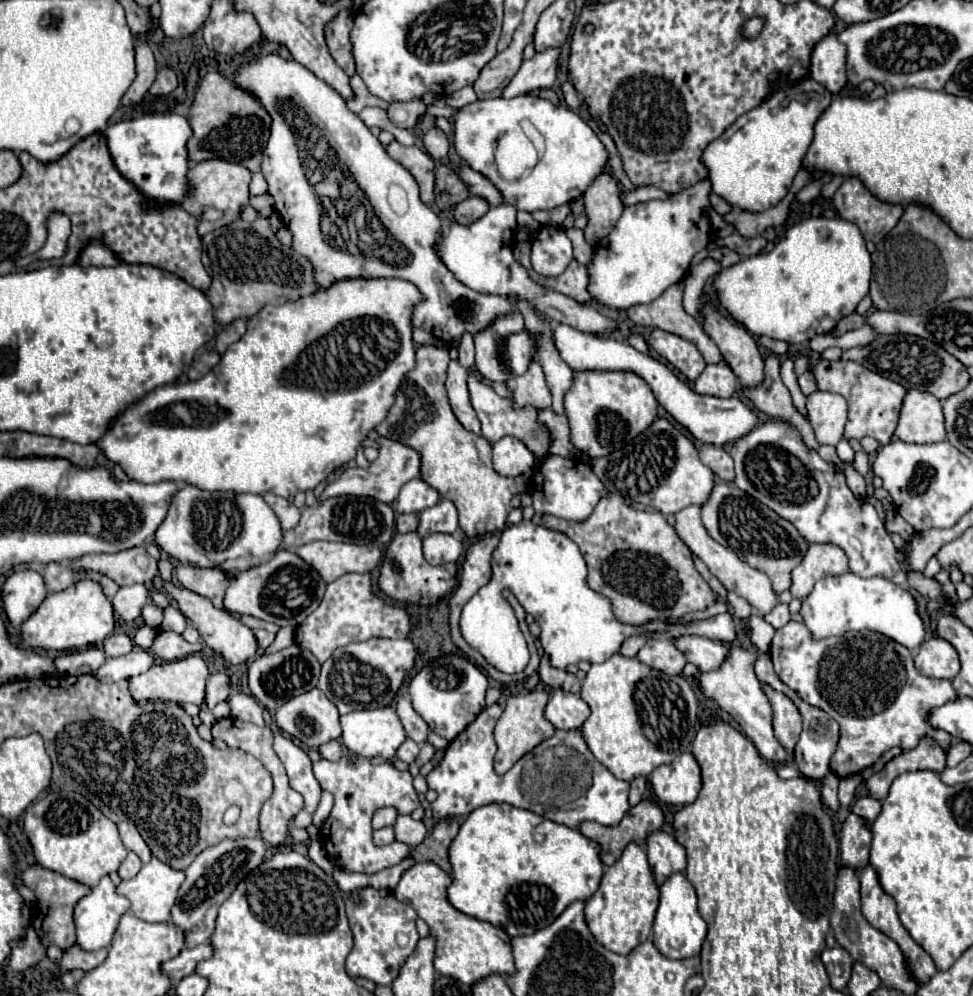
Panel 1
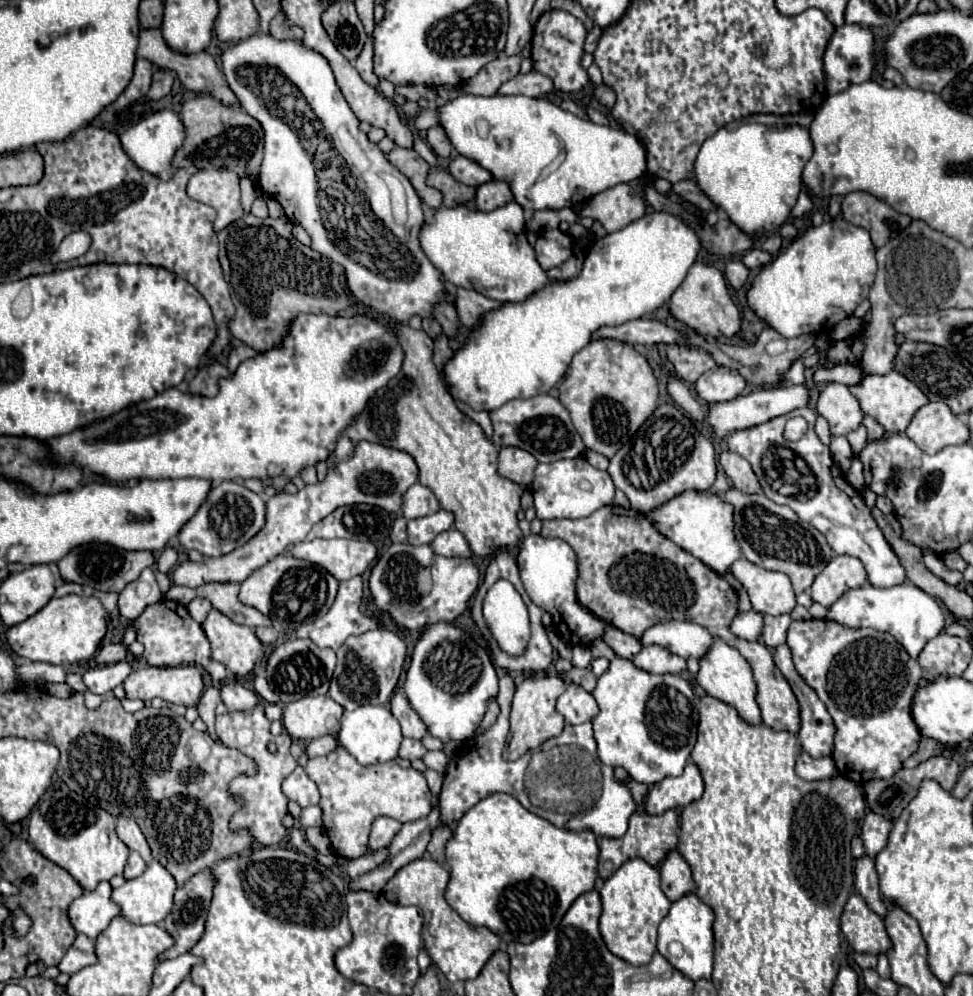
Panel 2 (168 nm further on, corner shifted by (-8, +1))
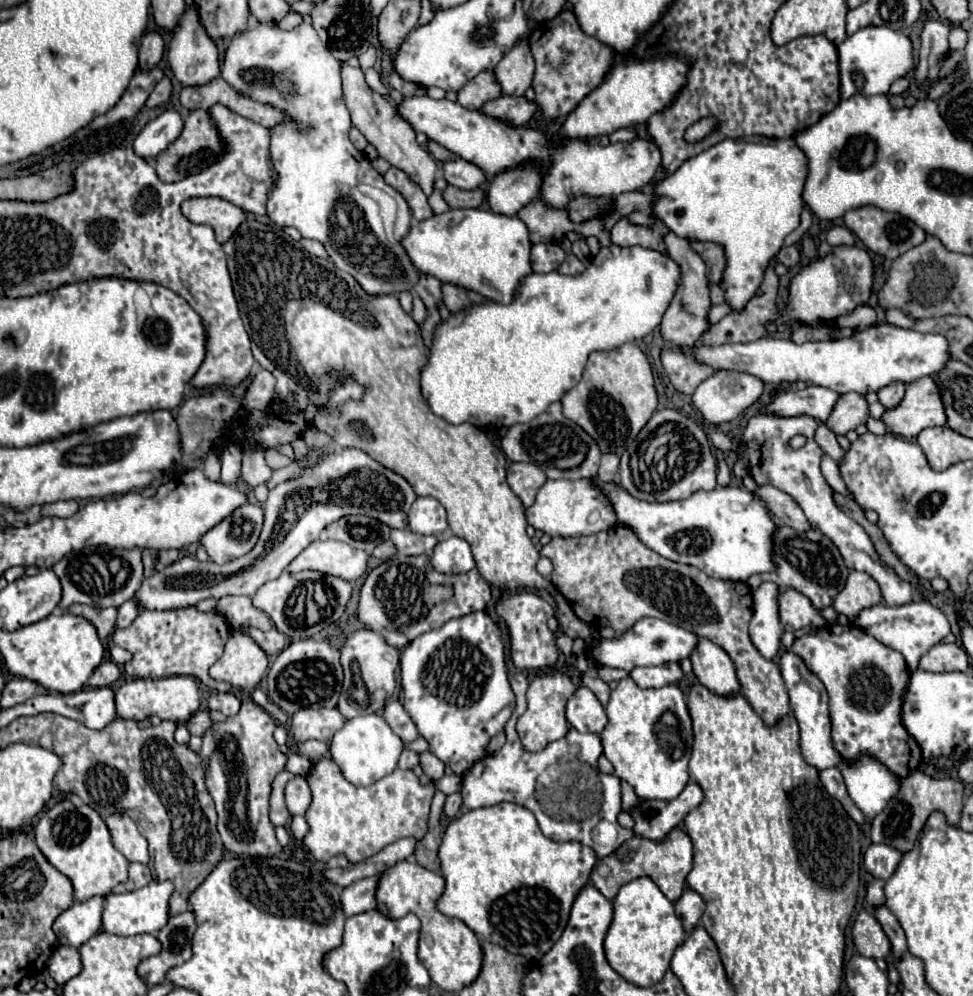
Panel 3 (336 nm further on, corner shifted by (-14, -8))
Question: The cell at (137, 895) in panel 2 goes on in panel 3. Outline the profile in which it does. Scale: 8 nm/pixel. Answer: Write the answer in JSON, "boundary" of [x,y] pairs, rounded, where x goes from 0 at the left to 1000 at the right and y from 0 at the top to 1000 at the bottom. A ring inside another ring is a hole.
{"boundary":[[[156,885],[146,893],[132,895],[125,899],[111,899],[107,903],[107,915],[105,915],[105,931],[103,935],[115,937],[115,939],[144,939],[144,937],[162,937],[173,927],[173,903],[179,897],[179,889],[175,885]]]}

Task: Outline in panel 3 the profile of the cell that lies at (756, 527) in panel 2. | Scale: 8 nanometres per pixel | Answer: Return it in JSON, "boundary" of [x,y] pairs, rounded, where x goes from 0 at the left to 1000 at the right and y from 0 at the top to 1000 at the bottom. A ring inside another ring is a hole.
{"boundary":[[[808,527],[800,529],[795,547],[798,547],[795,559],[798,559],[800,571],[793,575],[783,575],[783,577],[771,579],[767,583],[769,589],[775,593],[783,583],[795,583],[802,591],[816,591],[816,593],[828,597],[839,611],[853,609],[857,599],[867,591],[867,585],[874,575],[865,563],[861,549],[855,543],[851,549],[851,539],[839,531],[835,531],[830,535],[818,535],[814,529],[808,529]]]}

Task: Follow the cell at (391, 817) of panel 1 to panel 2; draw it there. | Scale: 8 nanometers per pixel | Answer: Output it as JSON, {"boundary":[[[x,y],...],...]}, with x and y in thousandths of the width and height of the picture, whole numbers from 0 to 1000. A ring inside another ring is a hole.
{"boundary":[[[388,819],[382,827],[382,835],[380,835],[380,855],[399,849],[401,843],[407,839],[407,835],[411,833],[411,825],[399,819]]]}

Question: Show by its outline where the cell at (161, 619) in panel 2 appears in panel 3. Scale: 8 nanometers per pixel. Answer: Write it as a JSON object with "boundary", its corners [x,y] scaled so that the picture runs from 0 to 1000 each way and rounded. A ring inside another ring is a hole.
{"boundary":[[[201,609],[177,611],[177,613],[144,613],[142,619],[129,632],[115,636],[117,648],[136,656],[136,662],[127,666],[127,676],[144,682],[162,682],[175,678],[193,678],[208,684],[212,690],[222,694],[236,694],[234,686],[224,686],[214,678],[214,672],[228,660],[234,626],[224,613],[208,615]],[[230,626],[230,636],[228,636]]]}

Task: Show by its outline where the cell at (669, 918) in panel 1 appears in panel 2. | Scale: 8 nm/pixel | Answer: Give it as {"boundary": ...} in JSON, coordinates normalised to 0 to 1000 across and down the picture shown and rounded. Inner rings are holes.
{"boundary":[[[705,896],[701,902],[691,906],[689,916],[676,932],[676,956],[709,984],[732,980],[732,956],[734,956],[734,914],[726,910],[715,896]]]}

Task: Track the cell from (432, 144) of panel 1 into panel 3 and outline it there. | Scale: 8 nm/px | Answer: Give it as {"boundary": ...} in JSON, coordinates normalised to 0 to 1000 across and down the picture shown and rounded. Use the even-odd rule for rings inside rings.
{"boundary":[[[440,142],[440,152],[442,152],[450,162],[462,162],[462,160],[467,160],[467,156],[465,156],[458,148],[450,146],[448,142]]]}

